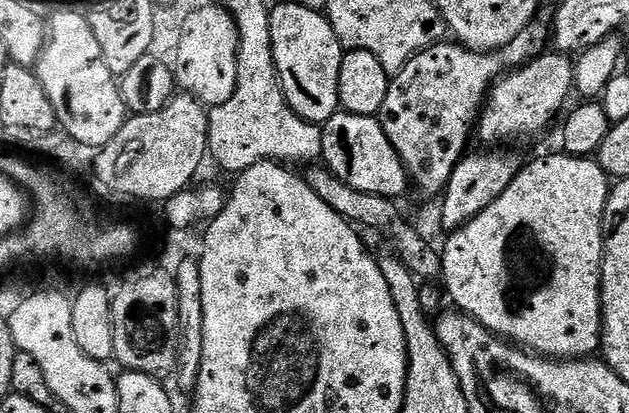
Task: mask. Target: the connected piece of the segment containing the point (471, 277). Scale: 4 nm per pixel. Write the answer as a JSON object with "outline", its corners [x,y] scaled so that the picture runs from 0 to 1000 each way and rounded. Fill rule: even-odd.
{"outline":[[[884,368],[868,383],[854,383],[841,392],[827,414],[817,419],[812,446],[762,523],[755,523],[739,547],[712,569],[706,600],[700,608],[704,702],[722,731],[731,758],[755,772],[768,794],[774,794],[792,818],[827,843],[849,862],[868,872],[930,872],[948,860],[955,843],[955,642],[962,627],[962,489],[968,482],[971,433],[960,402],[948,380],[913,383],[909,373]]]}

